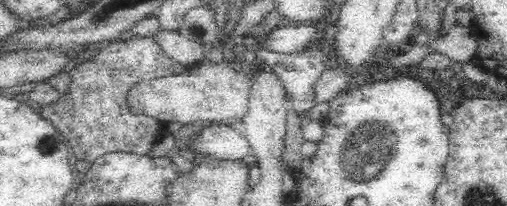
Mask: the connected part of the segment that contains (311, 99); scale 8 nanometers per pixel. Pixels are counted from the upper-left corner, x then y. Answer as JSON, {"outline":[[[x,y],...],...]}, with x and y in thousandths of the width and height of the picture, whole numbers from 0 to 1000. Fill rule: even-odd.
{"outline":[[[625,218],[607,228],[600,257],[584,262],[556,262],[507,223],[491,277],[497,296],[525,301],[535,345],[548,359],[564,447],[566,510],[584,553],[596,665],[602,684],[627,694],[639,655],[637,587],[619,587],[611,563],[625,510],[623,417],[619,413],[645,320],[639,301],[639,252]]]}

